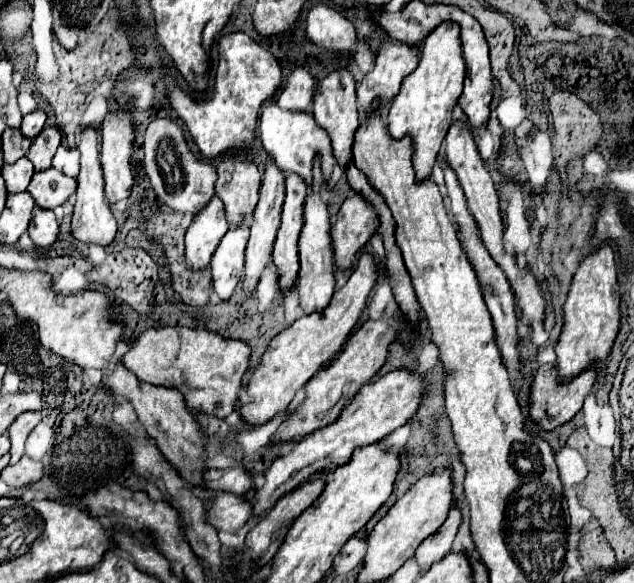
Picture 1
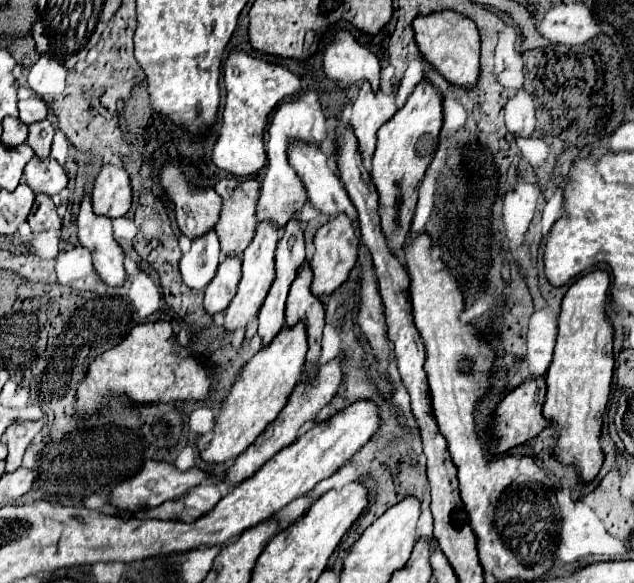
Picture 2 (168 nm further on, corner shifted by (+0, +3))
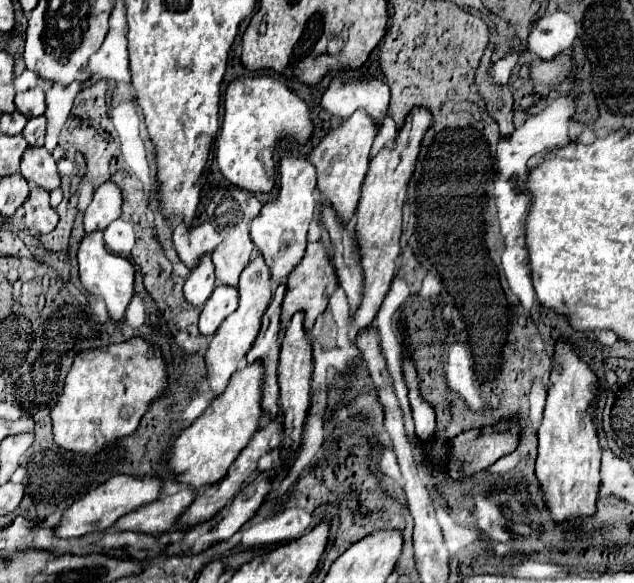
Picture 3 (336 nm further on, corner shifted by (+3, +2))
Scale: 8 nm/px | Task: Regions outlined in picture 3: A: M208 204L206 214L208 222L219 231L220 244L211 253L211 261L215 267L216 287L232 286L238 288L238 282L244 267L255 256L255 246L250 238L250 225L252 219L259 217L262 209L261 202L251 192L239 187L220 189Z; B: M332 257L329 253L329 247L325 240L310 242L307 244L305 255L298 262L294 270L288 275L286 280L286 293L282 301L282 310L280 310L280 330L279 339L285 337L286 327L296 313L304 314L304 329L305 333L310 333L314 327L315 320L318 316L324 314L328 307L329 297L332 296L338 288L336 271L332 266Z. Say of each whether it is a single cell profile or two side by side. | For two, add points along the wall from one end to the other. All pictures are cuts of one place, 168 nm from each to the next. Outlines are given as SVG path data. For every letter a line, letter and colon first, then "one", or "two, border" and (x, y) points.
A: one
B: one

